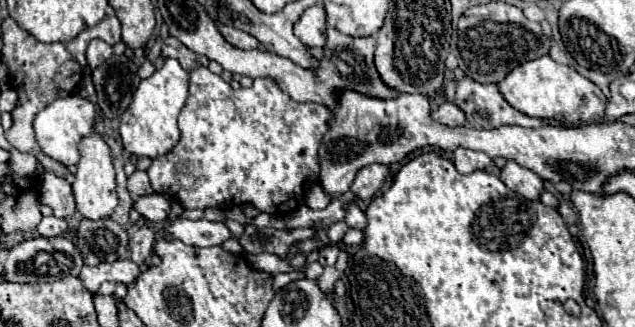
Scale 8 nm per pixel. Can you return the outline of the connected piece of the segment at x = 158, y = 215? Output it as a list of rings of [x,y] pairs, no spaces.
[[[142,195],[134,201],[134,209],[148,221],[152,223],[158,223],[158,221],[164,221],[168,219],[168,213],[170,213],[170,203],[164,195]]]

